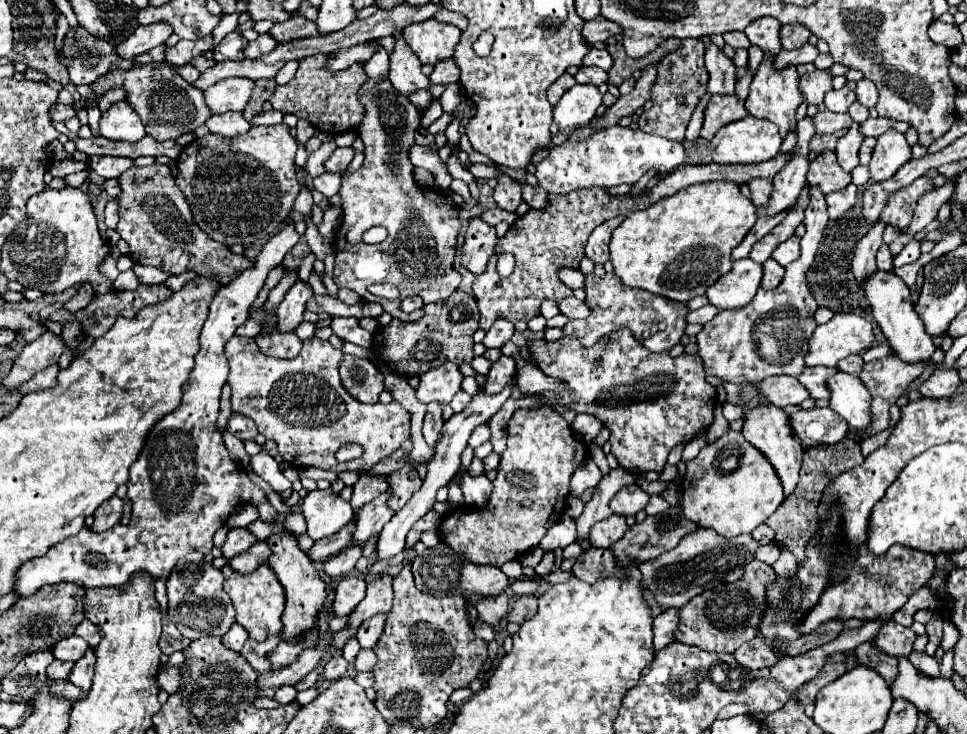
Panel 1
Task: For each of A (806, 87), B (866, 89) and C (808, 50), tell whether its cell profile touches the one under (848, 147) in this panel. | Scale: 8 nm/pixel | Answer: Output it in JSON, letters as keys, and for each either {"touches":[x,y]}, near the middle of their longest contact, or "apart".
{"A":"apart","B":"apart","C":"apart"}

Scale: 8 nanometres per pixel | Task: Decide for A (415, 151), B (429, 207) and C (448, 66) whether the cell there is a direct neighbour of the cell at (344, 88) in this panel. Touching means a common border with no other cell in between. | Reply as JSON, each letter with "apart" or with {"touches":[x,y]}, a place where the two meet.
{"A":"apart","B":{"touches":[360,103]},"C":"apart"}

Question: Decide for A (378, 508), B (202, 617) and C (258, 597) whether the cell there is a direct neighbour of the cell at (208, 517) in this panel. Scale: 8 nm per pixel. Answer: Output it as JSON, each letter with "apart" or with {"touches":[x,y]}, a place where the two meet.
{"A":"apart","B":{"touches":[181,558]},"C":"apart"}

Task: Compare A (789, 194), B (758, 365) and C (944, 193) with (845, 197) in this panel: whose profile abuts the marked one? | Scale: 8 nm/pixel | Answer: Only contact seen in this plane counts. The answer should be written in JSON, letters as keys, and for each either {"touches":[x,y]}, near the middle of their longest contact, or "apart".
{"A":"apart","B":{"touches":[826,207]},"C":"apart"}

